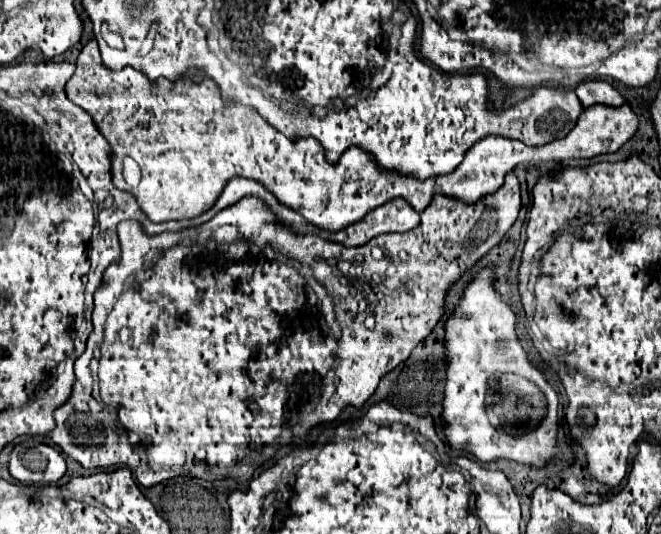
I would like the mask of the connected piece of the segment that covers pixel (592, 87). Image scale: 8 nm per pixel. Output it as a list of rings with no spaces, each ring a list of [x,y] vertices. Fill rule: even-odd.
[[[585,80],[575,90],[577,98],[585,108],[593,104],[605,104],[605,106],[621,106],[625,98],[617,92],[615,86],[611,86],[605,80]]]

